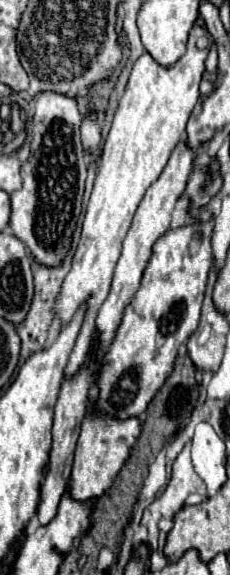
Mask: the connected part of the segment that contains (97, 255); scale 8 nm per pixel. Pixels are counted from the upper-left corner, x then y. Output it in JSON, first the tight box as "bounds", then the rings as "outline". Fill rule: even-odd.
{"bounds":[55,25,213,377],"outline":[[[193,25],[187,51],[185,55],[179,57],[175,65],[171,67],[159,65],[147,51],[133,65],[129,83],[125,87],[123,97],[119,99],[119,107],[115,111],[109,135],[105,139],[103,157],[97,165],[95,187],[83,219],[81,241],[73,255],[71,271],[65,277],[61,293],[57,297],[55,313],[63,317],[63,323],[67,323],[77,311],[77,307],[83,301],[87,301],[83,327],[79,331],[69,365],[65,369],[67,377],[73,375],[73,371],[77,371],[77,367],[81,367],[85,359],[89,337],[95,329],[95,317],[109,293],[113,269],[121,255],[121,243],[131,227],[133,215],[147,187],[161,175],[165,163],[169,161],[171,151],[185,135],[189,115],[195,103],[199,101],[199,83],[205,73],[205,59],[211,51],[211,45],[213,45],[213,37],[209,35],[209,31],[205,27]]]}

